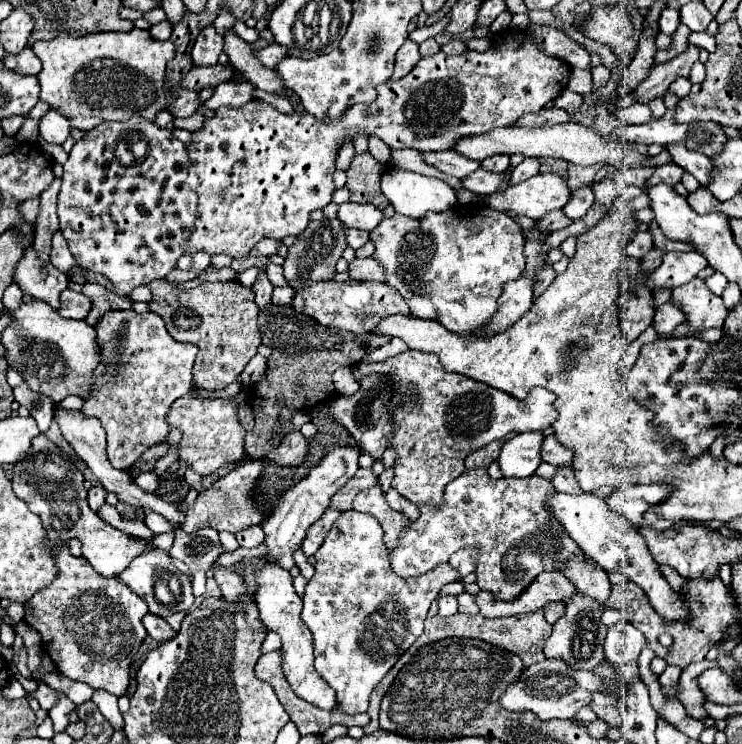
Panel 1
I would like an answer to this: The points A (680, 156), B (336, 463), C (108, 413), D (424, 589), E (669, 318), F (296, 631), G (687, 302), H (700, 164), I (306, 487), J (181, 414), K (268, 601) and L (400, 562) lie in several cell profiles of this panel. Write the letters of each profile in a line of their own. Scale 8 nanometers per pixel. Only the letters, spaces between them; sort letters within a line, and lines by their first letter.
A H
B I
C
D
E
F K
G
J
L

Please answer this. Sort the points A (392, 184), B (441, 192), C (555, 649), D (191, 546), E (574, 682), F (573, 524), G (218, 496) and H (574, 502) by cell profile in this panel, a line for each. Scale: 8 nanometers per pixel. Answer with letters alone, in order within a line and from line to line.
A B
C
D
E
F H
G

